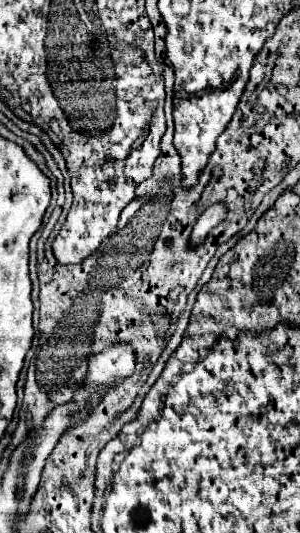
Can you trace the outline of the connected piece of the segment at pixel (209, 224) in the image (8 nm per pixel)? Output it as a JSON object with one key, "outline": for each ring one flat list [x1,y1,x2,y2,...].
{"outline":[[217,203,217,205,211,205,195,223,193,227,193,243,201,243,207,233,217,225,221,223,221,219,225,217,225,205,223,203]]}

